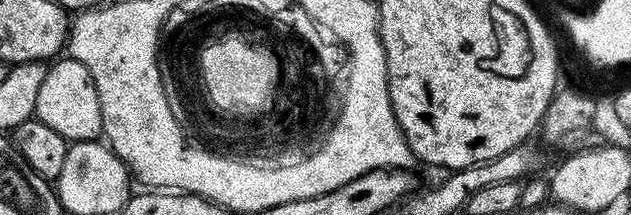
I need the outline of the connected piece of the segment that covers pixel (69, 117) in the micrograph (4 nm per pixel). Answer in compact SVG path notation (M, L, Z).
M71 59L57 60L49 68L46 80L38 90L38 103L35 120L54 127L69 143L74 141L94 141L102 133L102 107L98 103L98 91L90 71L82 64Z

